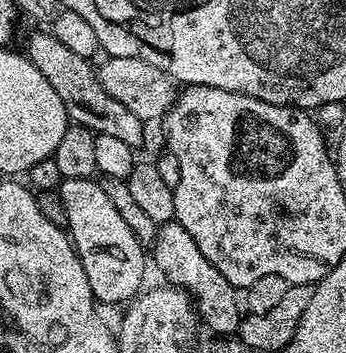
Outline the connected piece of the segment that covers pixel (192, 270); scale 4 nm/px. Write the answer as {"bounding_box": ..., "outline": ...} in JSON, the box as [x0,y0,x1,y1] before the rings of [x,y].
{"bounding_box":[152,221,240,336],"outline":[[[178,221],[164,222],[158,226],[158,235],[152,243],[152,262],[153,265],[154,262],[158,265],[159,272],[166,277],[163,279],[169,285],[185,290],[196,299],[198,317],[205,329],[207,326],[211,330],[211,335],[234,336],[239,333],[240,313],[238,314],[238,306],[234,303],[236,287],[224,280],[224,276],[220,276],[220,272],[216,272],[216,268],[208,264],[208,260],[204,260],[200,248],[196,248],[196,240],[192,240],[192,236],[184,232]]]}

